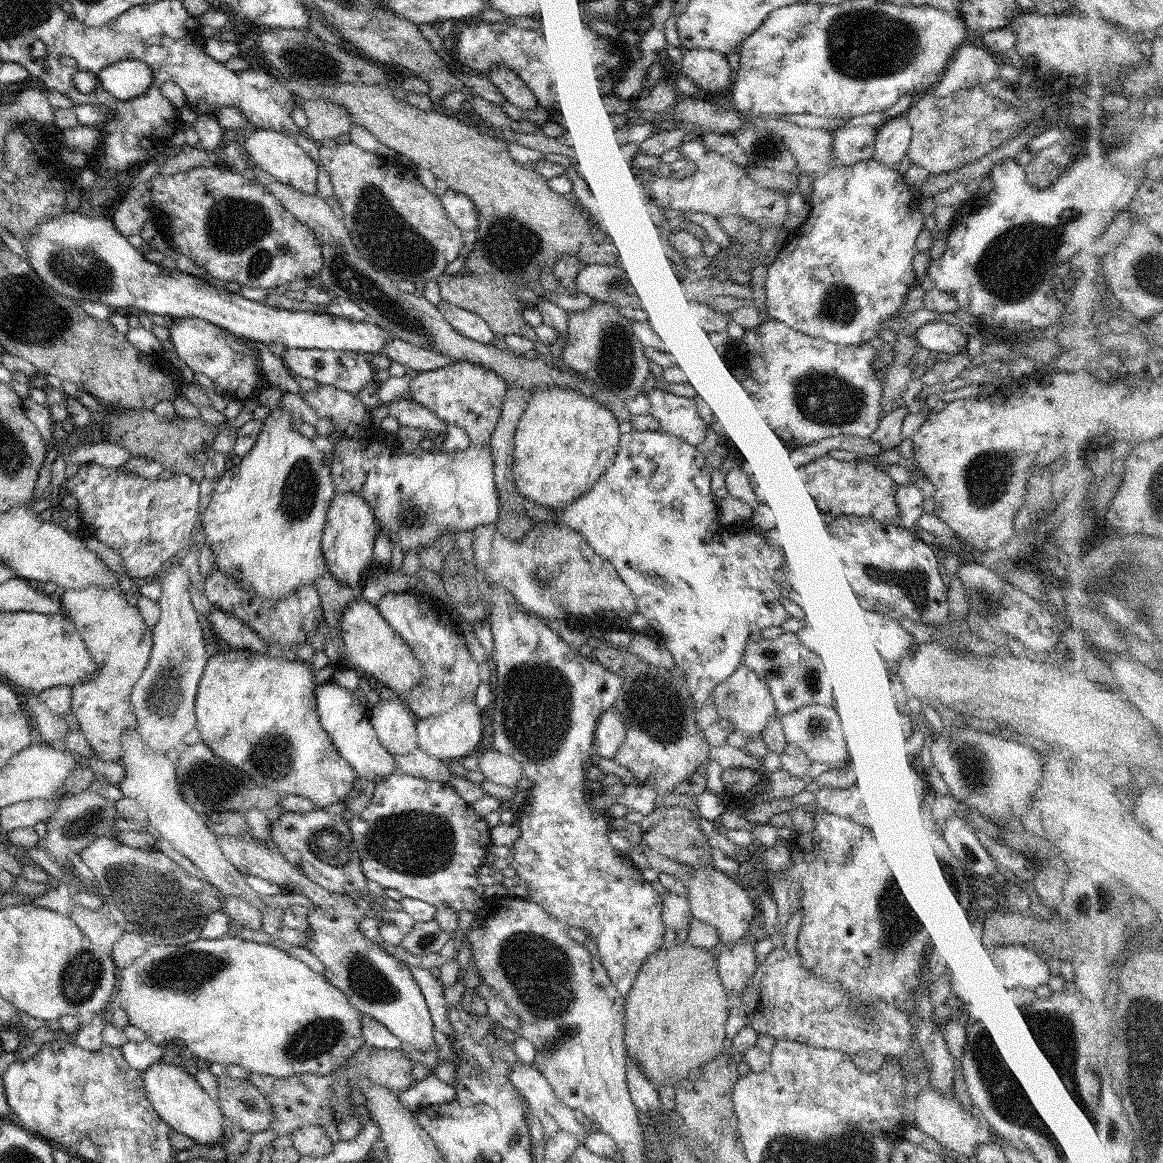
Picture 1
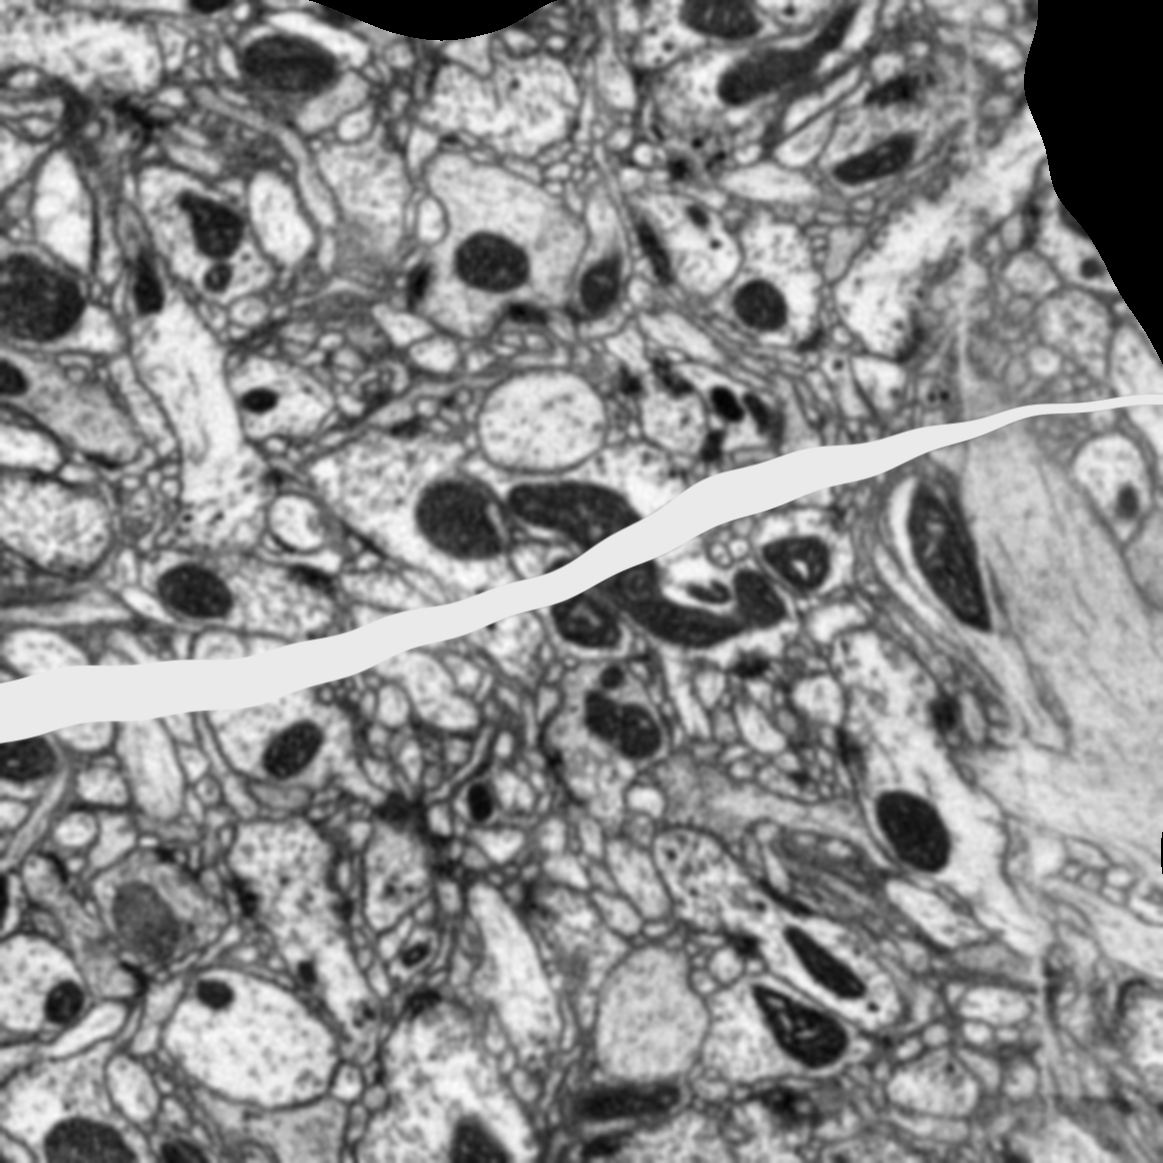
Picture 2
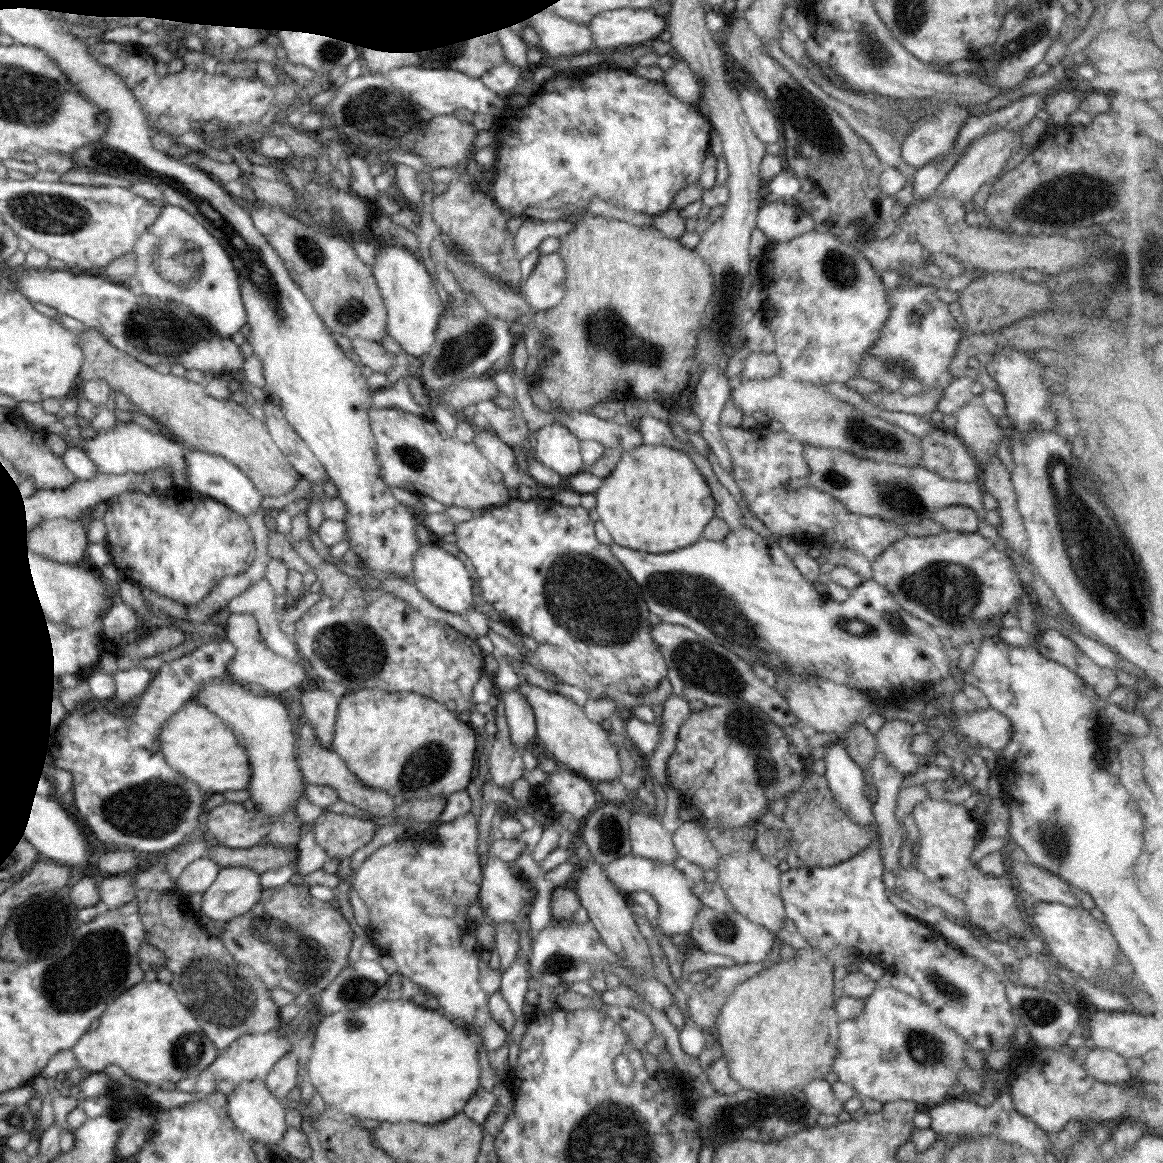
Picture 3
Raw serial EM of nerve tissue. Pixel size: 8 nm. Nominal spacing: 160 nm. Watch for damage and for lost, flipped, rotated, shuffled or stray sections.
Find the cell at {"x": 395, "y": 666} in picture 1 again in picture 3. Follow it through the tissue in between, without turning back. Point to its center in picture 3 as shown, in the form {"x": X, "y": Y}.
{"x": 573, "y": 742}

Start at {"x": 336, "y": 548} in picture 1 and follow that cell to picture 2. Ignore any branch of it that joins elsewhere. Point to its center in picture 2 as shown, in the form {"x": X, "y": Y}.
{"x": 295, "y": 520}

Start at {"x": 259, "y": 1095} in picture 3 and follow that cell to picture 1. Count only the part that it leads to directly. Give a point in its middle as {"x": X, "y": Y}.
{"x": 182, "y": 1103}

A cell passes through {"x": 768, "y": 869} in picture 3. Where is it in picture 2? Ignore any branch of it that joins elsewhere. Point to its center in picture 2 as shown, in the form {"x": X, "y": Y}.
{"x": 636, "y": 874}

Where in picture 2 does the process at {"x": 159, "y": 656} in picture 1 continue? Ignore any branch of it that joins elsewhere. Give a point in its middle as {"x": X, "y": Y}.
{"x": 196, "y": 763}

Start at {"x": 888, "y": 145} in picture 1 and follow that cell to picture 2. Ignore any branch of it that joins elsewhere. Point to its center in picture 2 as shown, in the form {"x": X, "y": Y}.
{"x": 797, "y": 150}

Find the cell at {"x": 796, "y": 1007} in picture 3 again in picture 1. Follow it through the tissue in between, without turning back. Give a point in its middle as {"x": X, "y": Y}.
{"x": 675, "y": 1015}

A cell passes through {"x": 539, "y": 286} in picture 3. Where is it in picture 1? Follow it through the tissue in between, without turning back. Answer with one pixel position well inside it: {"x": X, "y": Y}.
{"x": 460, "y": 208}

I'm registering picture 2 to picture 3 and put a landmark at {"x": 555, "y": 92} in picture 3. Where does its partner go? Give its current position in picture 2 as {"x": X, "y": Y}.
{"x": 447, "y": 54}

